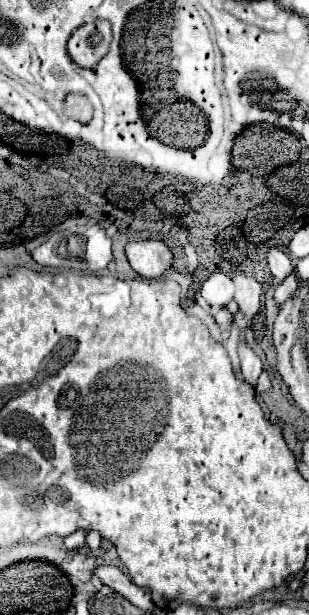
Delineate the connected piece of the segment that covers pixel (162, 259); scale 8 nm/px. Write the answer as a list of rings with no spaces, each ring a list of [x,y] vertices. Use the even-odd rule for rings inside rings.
[[[131,241],[125,247],[129,265],[147,279],[159,279],[173,265],[173,255],[163,241]]]

